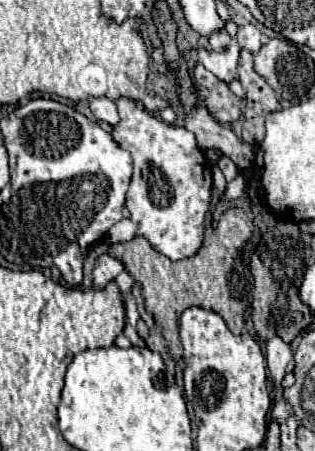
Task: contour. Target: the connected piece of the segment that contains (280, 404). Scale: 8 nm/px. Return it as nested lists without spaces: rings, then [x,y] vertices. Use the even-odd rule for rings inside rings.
[[[278,400],[278,402],[274,404],[274,408],[272,408],[272,418],[274,418],[278,424],[282,424],[282,422],[288,418],[288,414],[290,414],[288,402],[286,402],[286,400]]]

